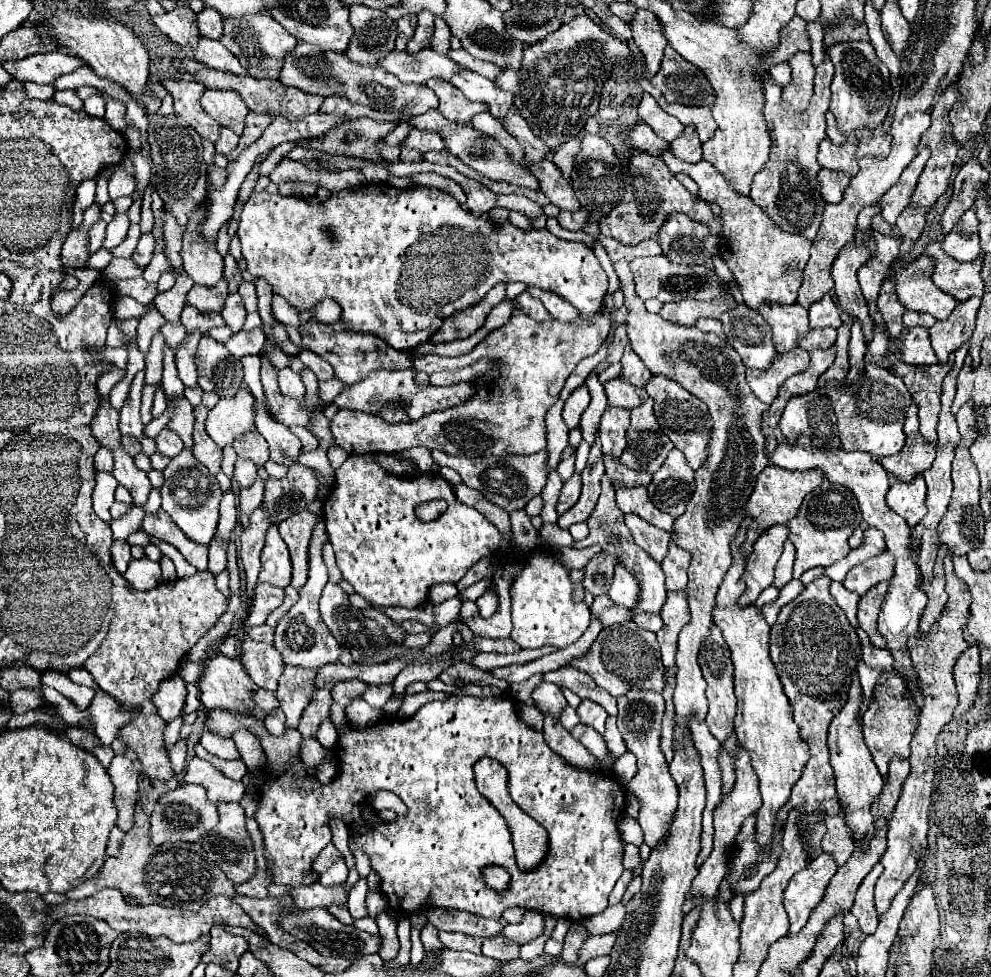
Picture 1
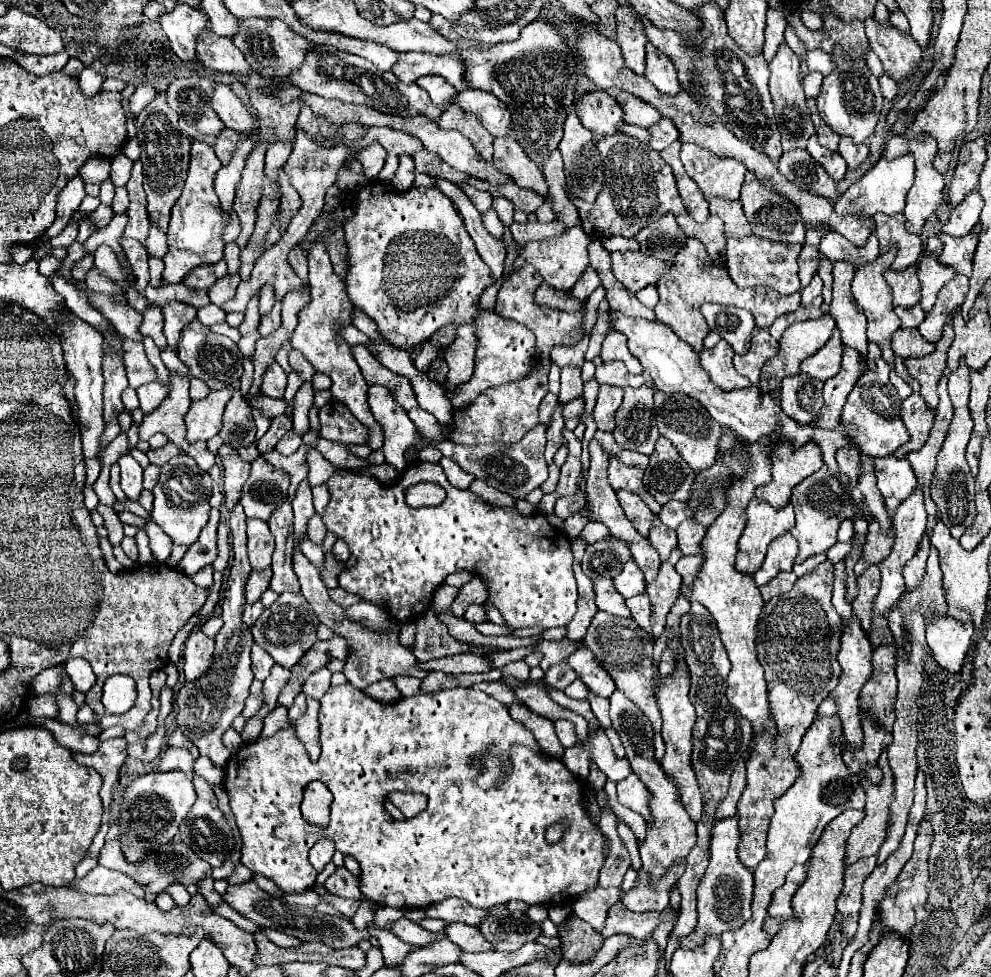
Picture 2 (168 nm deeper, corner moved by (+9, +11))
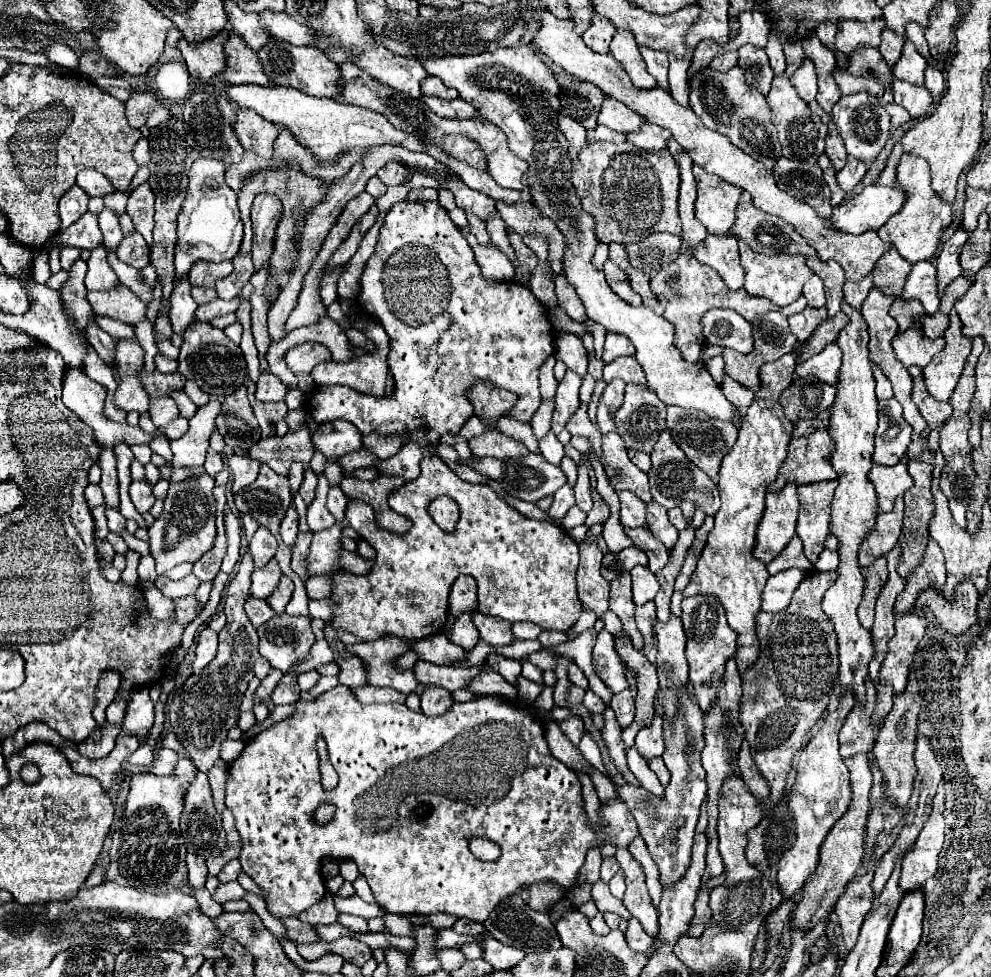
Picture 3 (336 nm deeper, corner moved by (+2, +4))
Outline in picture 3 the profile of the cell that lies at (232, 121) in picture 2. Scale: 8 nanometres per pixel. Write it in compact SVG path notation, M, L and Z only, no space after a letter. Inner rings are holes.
M239 111L235 123L237 137L245 151L255 151L263 159L271 159L273 155L273 141L279 135L277 125L271 121L261 119L255 111Z

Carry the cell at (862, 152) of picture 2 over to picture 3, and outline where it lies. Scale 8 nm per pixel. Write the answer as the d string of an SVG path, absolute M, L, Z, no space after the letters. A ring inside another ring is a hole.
M849 159L847 165L837 173L837 183L843 187L845 193L851 193L853 187L863 179L863 175L867 173L867 165L857 161L857 159Z

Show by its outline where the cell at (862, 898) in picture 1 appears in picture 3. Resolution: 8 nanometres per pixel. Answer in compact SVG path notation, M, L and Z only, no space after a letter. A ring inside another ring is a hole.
M873 871L861 873L861 877L853 879L841 899L835 905L835 911L839 915L841 935L845 941L845 947L851 951L855 947L857 935L861 931L861 925L865 921L865 915L871 909L873 903L873 887L871 887Z

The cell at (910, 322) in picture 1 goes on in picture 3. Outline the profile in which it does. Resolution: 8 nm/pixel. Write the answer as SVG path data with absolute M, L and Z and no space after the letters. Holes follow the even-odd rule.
M895 299L889 315L899 323L899 331L905 331L913 319L919 319L923 315L923 307L921 303L917 303L917 299Z

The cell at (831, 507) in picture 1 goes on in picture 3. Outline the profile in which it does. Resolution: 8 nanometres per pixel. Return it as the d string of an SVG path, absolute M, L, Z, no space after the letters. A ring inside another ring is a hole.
M837 479L809 483L799 487L799 519L797 535L803 539L805 555L811 563L817 561L819 553L825 549L825 539L829 535L829 501L837 487Z

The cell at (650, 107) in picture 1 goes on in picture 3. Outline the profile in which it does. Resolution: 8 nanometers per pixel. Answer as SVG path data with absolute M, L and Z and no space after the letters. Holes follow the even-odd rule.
M607 97L603 107L601 107L601 113L597 117L597 123L599 125L605 125L613 131L619 131L619 133L631 133L631 131L639 131L641 129L641 123L645 119L641 115L637 115L635 111L631 111L627 105L623 105L621 101L617 99L611 99Z

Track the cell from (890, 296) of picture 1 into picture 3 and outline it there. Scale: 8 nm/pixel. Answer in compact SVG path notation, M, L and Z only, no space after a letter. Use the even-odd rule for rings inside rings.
M931 261L915 263L911 273L907 275L905 289L901 299L919 299L925 307L925 311L935 313L939 307L939 295L937 295L937 279L935 279L935 267Z

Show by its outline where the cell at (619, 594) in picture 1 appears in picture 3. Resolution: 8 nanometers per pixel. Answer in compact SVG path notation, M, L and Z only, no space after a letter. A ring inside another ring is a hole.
M637 565L631 569L631 577L633 577L633 601L635 601L635 605L643 605L647 601L653 601L657 591L659 591L659 583L657 583L655 575L647 567Z

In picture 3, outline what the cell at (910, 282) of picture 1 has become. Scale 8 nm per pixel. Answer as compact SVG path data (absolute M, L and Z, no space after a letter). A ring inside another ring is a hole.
M961 227L955 231L955 235L943 245L939 257L937 257L937 281L939 281L939 295L945 291L945 287L961 275L961 265L959 265L959 255L963 245L967 243L969 233L963 231Z

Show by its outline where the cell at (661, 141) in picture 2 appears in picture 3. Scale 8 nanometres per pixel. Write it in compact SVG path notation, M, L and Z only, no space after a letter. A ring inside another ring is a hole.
M645 121L645 127L641 127L641 131L627 135L627 141L633 143L635 147L639 147L639 149L655 151L655 149L663 149L667 145L669 137L671 137L671 133L667 129L661 129L653 123Z

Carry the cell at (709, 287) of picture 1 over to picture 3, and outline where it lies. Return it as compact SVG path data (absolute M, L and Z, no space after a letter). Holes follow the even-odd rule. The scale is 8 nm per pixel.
M605 261L605 265L603 265L603 271L605 271L605 277L607 277L607 283L609 283L609 287L613 289L613 293L617 295L617 297L621 297L625 303L629 303L629 305L641 305L641 299L639 299L639 295L631 289L631 285L629 285L629 279L627 279L627 275L625 275L625 271L623 269L619 269L615 263L611 263L611 261Z

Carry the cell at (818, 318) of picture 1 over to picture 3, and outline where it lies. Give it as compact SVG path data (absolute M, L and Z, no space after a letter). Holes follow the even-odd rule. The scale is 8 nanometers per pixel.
M813 275L809 279L809 283L805 283L805 287L803 287L803 295L807 297L807 305L809 307L823 307L825 305L823 281L817 275Z

